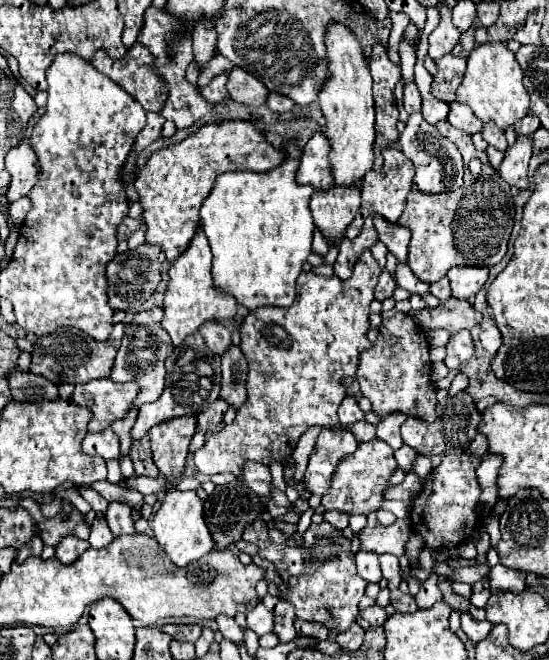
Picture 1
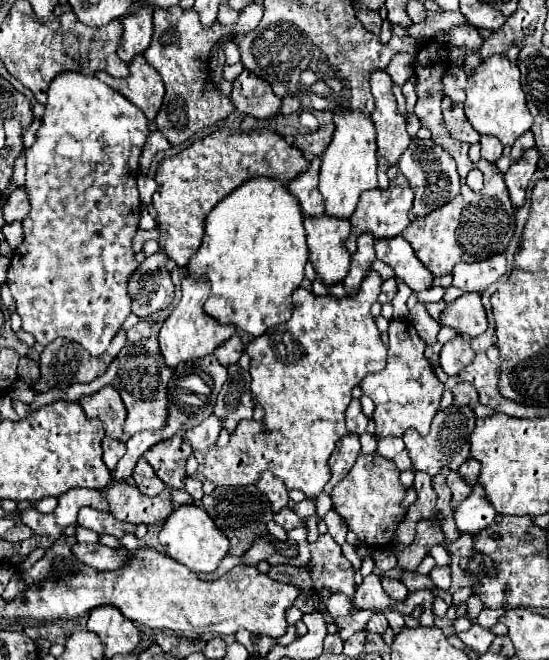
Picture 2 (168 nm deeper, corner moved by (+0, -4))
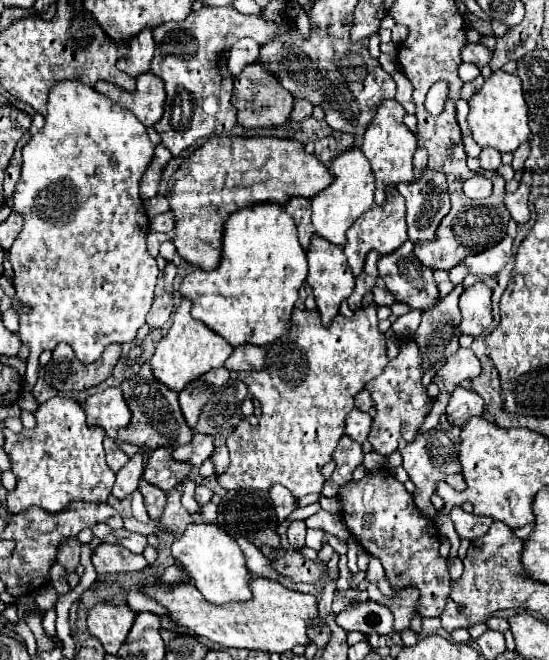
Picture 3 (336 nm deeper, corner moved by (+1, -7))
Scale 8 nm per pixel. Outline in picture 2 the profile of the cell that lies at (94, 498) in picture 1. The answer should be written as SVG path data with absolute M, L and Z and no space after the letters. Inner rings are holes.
M85 506L83 510L79 510L79 520L77 520L83 528L89 528L97 534L113 534L117 538L123 538L127 532L133 532L135 526L119 522L117 518L111 518L109 512L101 512L97 508Z

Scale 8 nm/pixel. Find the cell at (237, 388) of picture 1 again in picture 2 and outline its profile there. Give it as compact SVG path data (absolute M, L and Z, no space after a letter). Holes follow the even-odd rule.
M231 364L227 370L229 378L217 396L213 412L223 420L223 428L233 432L243 418L253 418L255 402L249 392L249 372L241 370L239 364Z

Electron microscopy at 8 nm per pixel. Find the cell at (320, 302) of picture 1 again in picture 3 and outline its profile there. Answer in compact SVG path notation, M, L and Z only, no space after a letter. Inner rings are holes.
M372 293L362 301L362 309L354 313L352 319L334 317L330 327L320 323L318 311L294 309L292 329L286 337L280 337L268 349L268 365L262 371L242 371L238 379L246 383L248 391L260 401L258 425L240 423L228 437L226 445L230 451L230 469L218 477L224 489L270 489L274 483L282 483L292 491L294 497L304 497L308 493L320 493L324 477L320 469L332 459L340 437L344 435L344 421L354 409L354 395L364 389L364 385L382 373L386 367L386 337L378 331L376 303Z

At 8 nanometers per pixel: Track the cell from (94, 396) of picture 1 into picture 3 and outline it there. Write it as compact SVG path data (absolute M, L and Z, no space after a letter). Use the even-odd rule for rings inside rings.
M108 387L100 393L90 395L84 401L84 412L88 426L104 427L110 439L116 439L118 427L126 427L132 419L120 387Z

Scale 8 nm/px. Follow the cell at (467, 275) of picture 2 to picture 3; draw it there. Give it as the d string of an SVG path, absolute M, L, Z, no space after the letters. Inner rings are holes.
M506 235L504 239L498 241L498 245L466 257L466 265L470 267L470 273L480 273L480 275L496 275L502 271L502 267L508 263L512 255L512 237Z

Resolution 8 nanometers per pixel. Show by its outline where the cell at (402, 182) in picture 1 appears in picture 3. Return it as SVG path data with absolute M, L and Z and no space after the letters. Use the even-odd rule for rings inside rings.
M392 187L392 191L386 191L386 203L382 207L372 205L370 211L366 211L360 219L354 221L354 225L346 233L348 241L344 245L344 253L348 257L348 263L352 267L354 277L362 273L366 255L370 251L378 251L380 255L388 255L394 249L398 249L408 237L406 237L406 205L402 201L402 195Z

